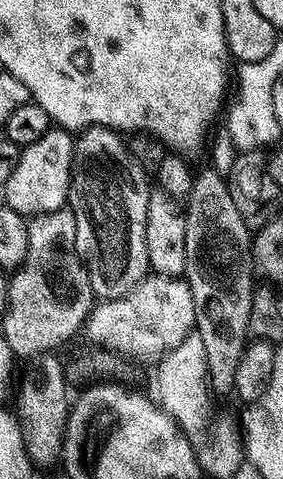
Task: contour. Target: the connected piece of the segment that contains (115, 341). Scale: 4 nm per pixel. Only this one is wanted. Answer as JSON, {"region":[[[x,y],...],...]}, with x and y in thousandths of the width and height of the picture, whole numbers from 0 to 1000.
{"region":[[[562,570],[527,572],[428,622],[353,628],[322,649],[300,676],[311,704],[332,706],[364,724],[406,733],[424,741],[473,752],[562,752],[622,729],[686,687],[689,653],[682,645],[682,618],[650,582],[611,576],[576,576]]]}

